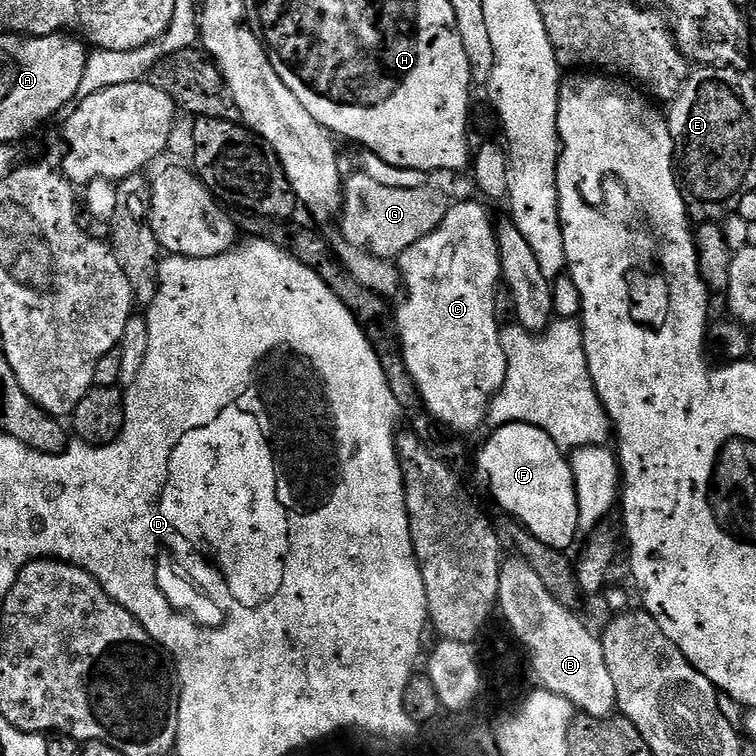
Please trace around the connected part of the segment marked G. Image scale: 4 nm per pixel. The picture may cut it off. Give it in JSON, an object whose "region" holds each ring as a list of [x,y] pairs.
{"region":[[[356,172],[343,181],[344,202],[338,217],[340,232],[345,241],[355,248],[371,252],[381,258],[398,258],[426,234],[430,234],[446,218],[450,207],[436,188],[399,188],[396,184],[383,184],[364,172]]]}

